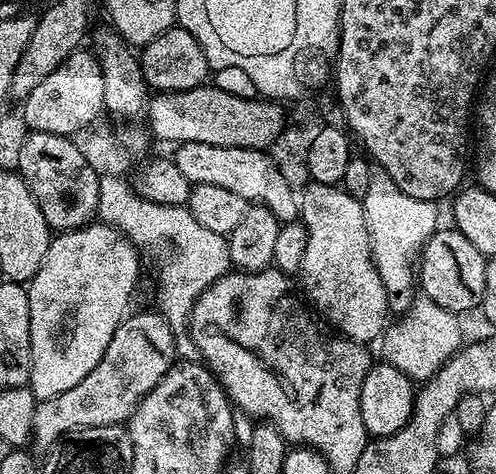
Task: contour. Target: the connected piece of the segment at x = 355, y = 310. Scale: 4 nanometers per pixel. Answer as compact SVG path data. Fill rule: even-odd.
M309 181L307 187L298 196L298 216L307 228L306 253L298 275L302 280L302 289L309 305L315 308L334 326L343 337L361 344L372 344L382 336L390 315L390 299L385 285L378 276L373 264L372 245L369 229L366 228L364 205L361 199L350 196L343 187L318 184Z

